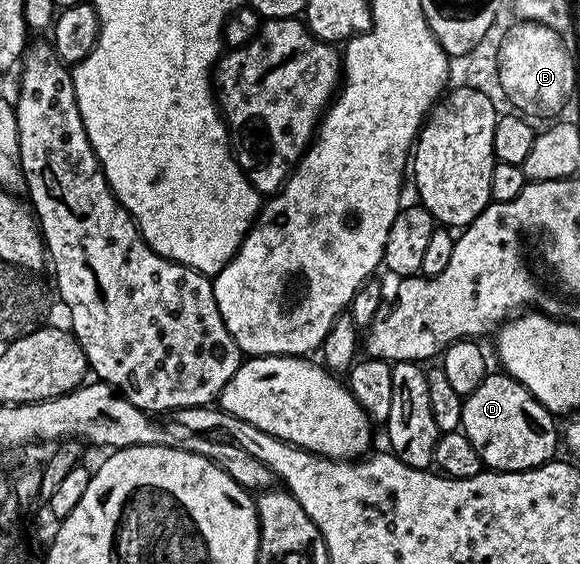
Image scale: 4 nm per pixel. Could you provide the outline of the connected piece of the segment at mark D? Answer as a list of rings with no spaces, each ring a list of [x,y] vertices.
[[[489,372],[482,383],[474,391],[463,398],[463,416],[461,417],[461,430],[467,440],[474,445],[475,452],[481,457],[482,463],[490,470],[498,472],[503,470],[534,470],[545,462],[554,461],[559,446],[559,422],[555,415],[519,380],[515,380],[504,372]]]

